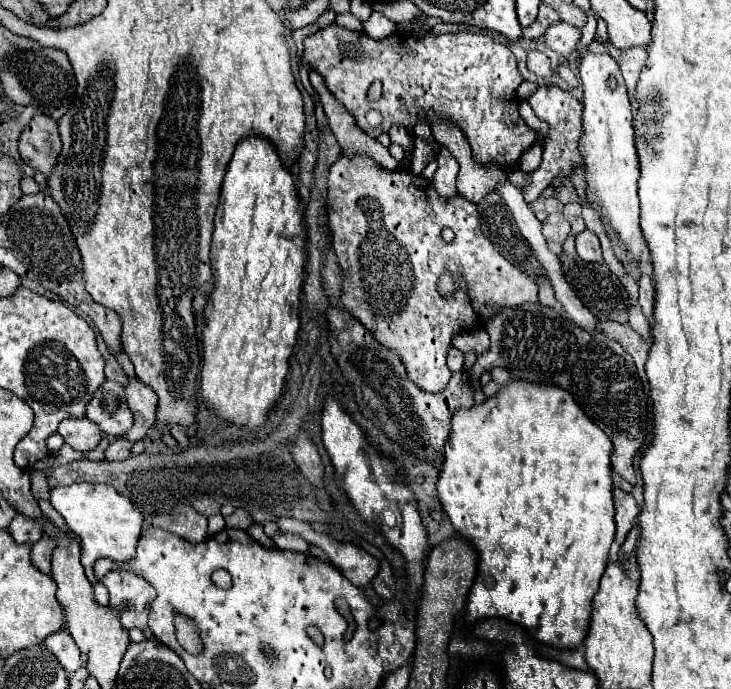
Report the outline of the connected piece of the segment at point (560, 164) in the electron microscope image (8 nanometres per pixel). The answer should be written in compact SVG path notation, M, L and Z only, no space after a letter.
M538 87L530 97L528 97L528 103L530 107L534 109L536 117L546 121L548 123L548 137L544 139L544 155L542 155L542 163L540 167L530 173L528 177L528 183L522 187L522 193L524 199L530 203L534 199L540 197L540 193L552 183L554 177L570 177L572 173L572 167L574 165L582 165L582 159L580 159L580 153L578 153L578 139L582 135L582 121L580 121L580 115L582 115L582 103L572 97L568 91L562 91L560 87Z

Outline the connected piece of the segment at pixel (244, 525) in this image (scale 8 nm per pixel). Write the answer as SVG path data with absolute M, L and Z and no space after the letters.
M238 509L234 515L225 517L226 528L241 529L247 531L248 527L252 525L252 517L246 515L242 509Z

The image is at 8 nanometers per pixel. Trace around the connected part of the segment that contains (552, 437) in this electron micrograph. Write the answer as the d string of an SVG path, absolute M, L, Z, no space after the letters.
M512 379L508 385L500 387L500 391L488 397L484 403L474 405L472 409L458 409L452 415L450 437L446 441L446 463L442 463L440 479L438 479L438 499L450 517L454 529L472 541L478 549L478 575L476 583L470 589L468 605L464 613L464 621L484 621L484 619L504 619L514 625L526 629L526 633L536 639L544 641L558 649L576 649L586 637L590 625L590 611L592 611L592 597L598 591L602 573L608 563L608 549L614 541L614 497L612 497L612 441L608 435L596 427L596 423L576 405L574 397L566 389L556 389L552 383L532 383L524 379Z

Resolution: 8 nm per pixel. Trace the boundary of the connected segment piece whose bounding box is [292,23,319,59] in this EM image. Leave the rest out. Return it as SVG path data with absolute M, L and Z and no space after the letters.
M313 23L311 25L313 26L303 27L301 29L294 31L292 34L293 41L295 41L296 47L298 49L297 54L301 59L303 57L303 52L304 52L304 45L303 45L304 39L309 34L315 33L316 31L319 30L319 26L317 23Z

